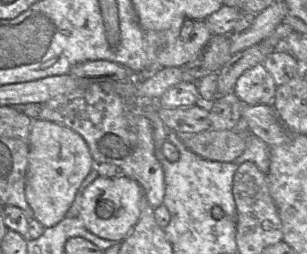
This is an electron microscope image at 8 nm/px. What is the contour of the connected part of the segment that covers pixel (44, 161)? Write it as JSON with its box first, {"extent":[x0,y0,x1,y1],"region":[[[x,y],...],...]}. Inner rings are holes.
{"extent":[25,120,96,228],"region":[[[32,120],[25,197],[33,211],[33,219],[48,228],[66,217],[81,183],[96,165],[85,140],[77,132],[48,120]]]}

